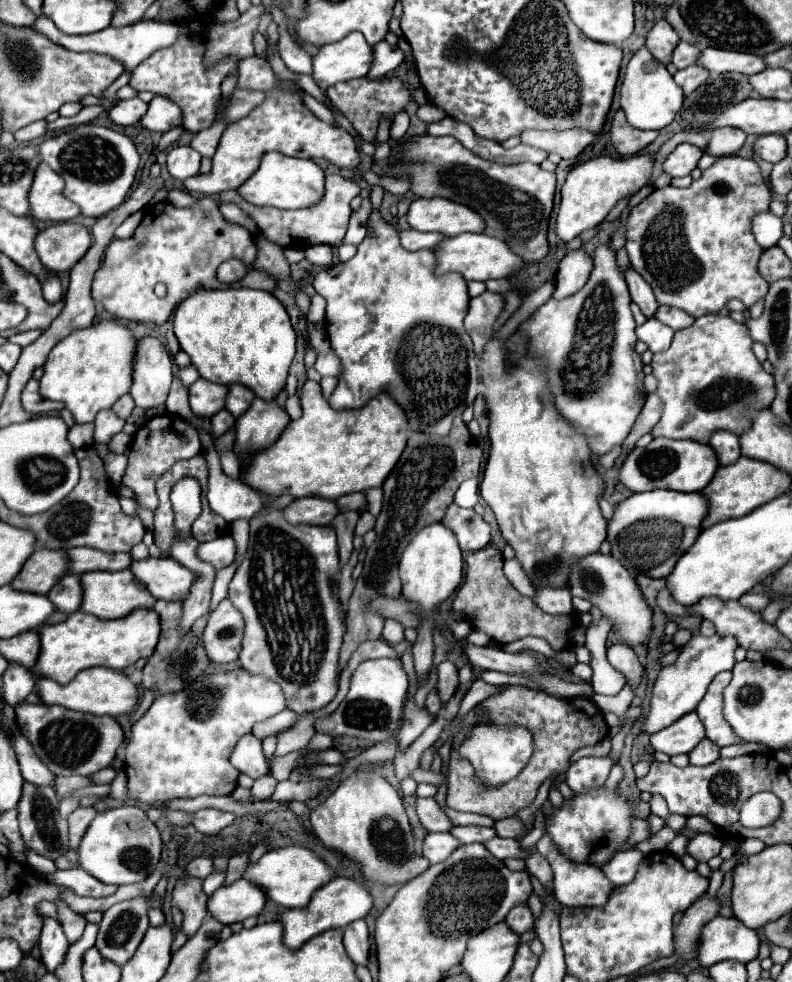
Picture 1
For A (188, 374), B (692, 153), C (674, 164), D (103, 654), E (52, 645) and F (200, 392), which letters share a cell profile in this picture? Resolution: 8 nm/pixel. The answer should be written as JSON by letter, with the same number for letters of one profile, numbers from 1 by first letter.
{"A":1,"B":2,"C":2,"D":3,"E":3,"F":4}

